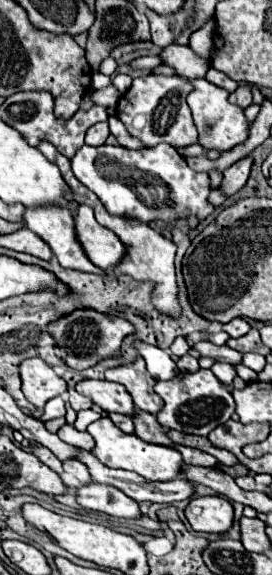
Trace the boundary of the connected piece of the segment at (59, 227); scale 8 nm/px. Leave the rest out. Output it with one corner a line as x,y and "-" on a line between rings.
41,205
41,209
25,209
23,219
27,227
51,247
63,267
105,275
83,253
83,247
75,239
73,215
67,213
67,209
59,209
57,205

